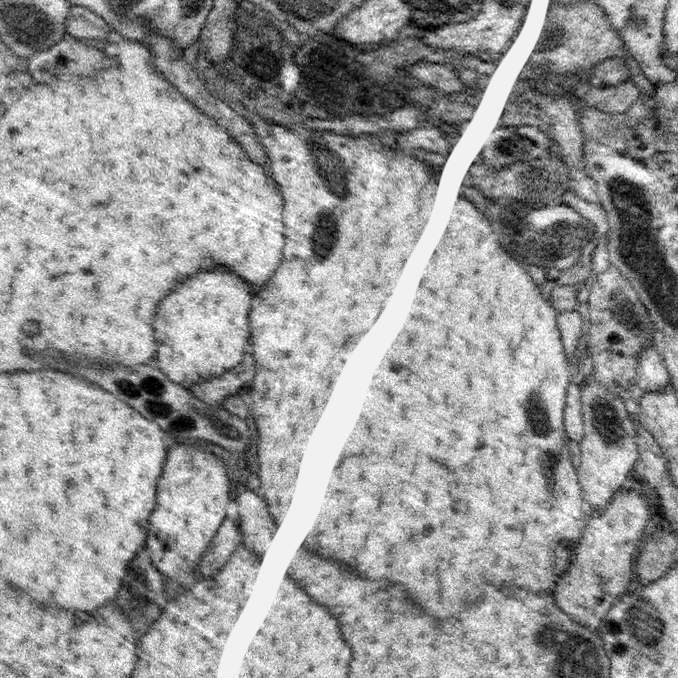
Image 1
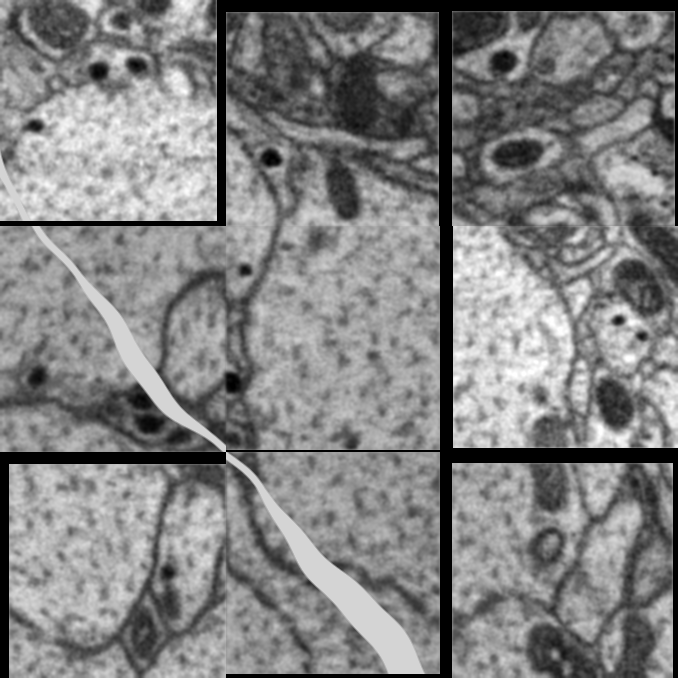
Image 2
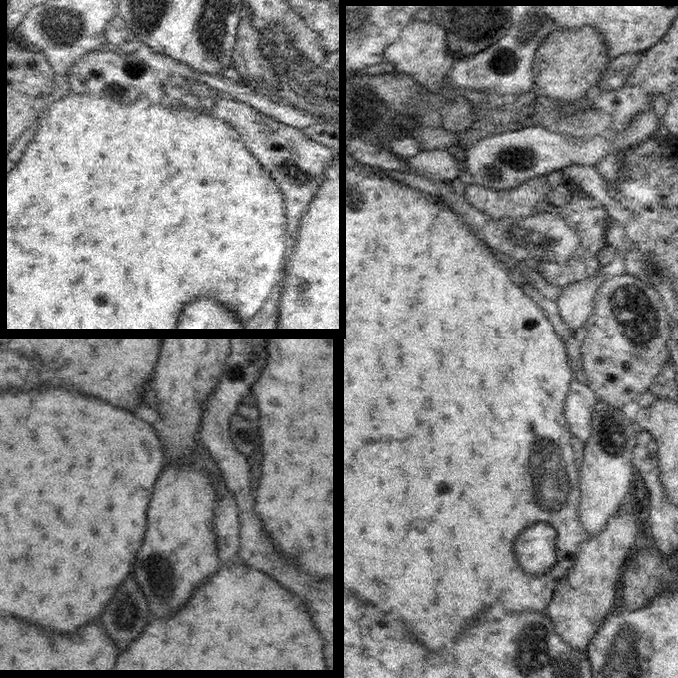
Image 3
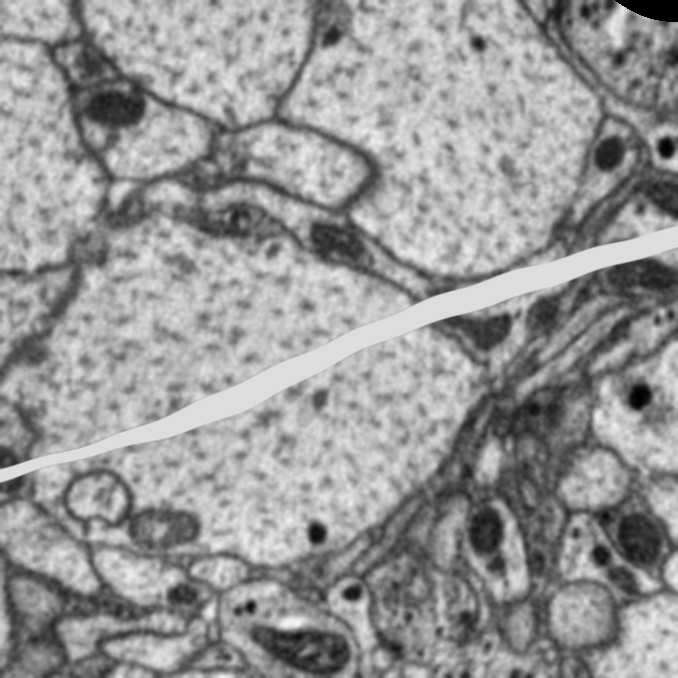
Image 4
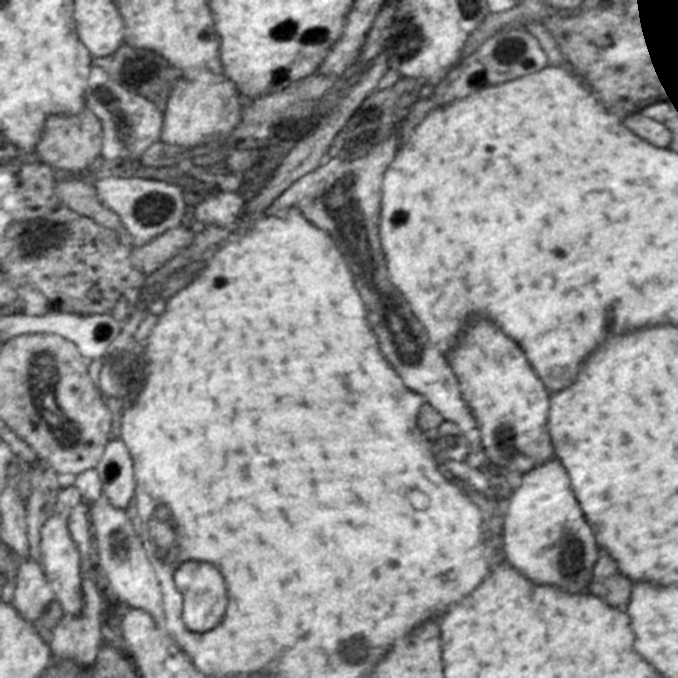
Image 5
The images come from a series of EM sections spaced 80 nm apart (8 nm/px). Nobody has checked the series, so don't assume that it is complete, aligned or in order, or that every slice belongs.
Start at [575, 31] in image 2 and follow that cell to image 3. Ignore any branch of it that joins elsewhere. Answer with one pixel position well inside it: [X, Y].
[569, 62]

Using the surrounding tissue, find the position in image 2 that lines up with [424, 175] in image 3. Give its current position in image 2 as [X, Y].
[420, 185]

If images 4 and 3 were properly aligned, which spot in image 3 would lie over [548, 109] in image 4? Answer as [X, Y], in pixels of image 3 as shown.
[89, 156]

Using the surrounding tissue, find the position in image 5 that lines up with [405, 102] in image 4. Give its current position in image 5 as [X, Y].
[533, 247]

